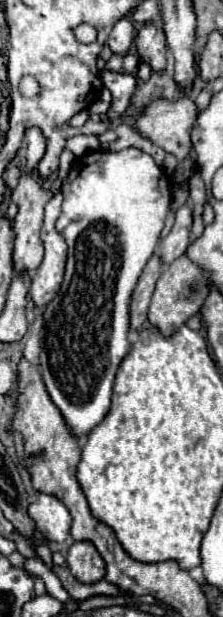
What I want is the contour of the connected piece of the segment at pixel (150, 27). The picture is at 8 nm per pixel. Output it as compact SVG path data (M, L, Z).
M144 24L136 36L136 48L142 62L150 64L152 70L162 72L166 68L166 38L158 24Z

